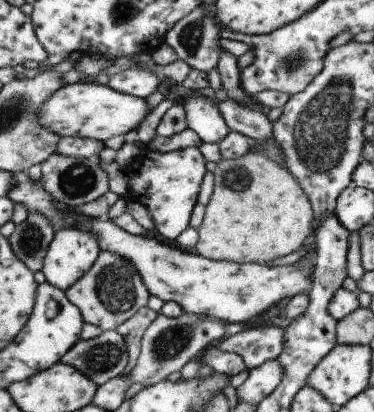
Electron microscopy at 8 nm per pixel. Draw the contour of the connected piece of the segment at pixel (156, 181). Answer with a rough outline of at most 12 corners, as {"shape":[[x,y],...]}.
{"shape":[[145,147],[129,164],[129,199],[175,245],[208,173],[198,147]]}

